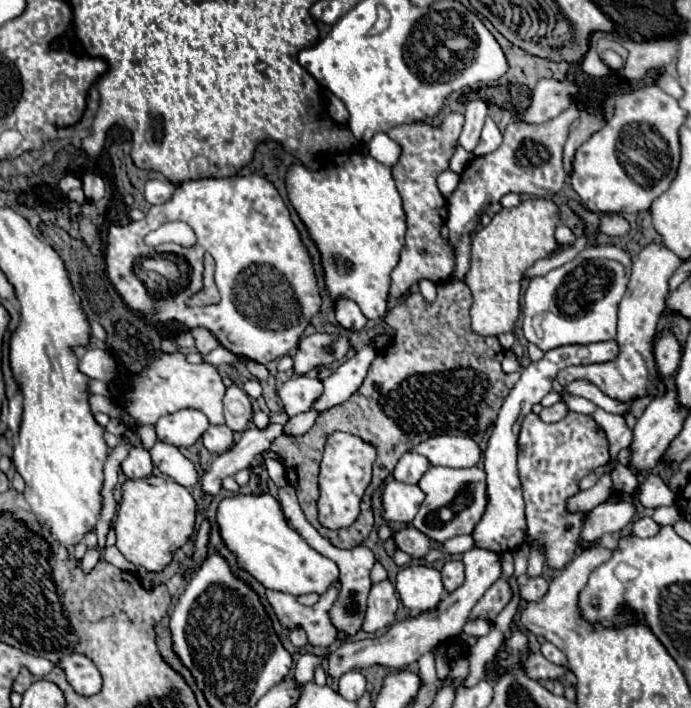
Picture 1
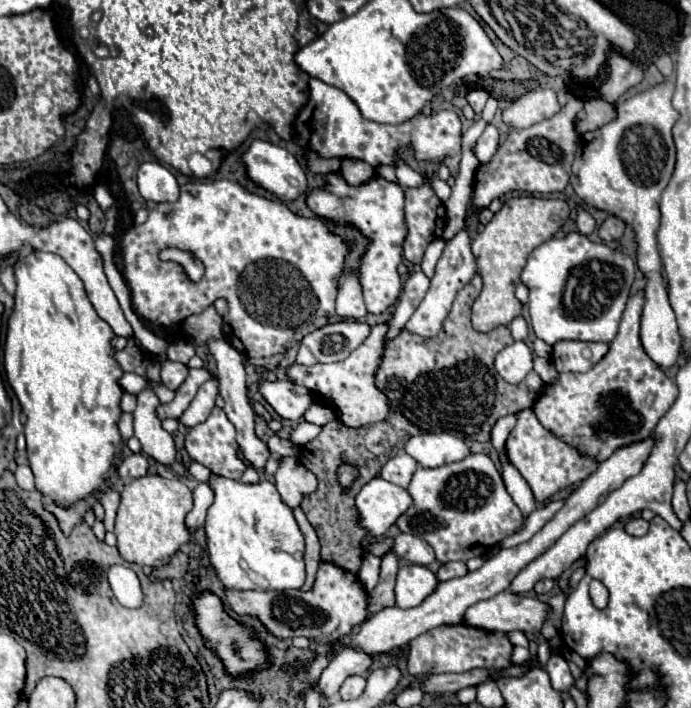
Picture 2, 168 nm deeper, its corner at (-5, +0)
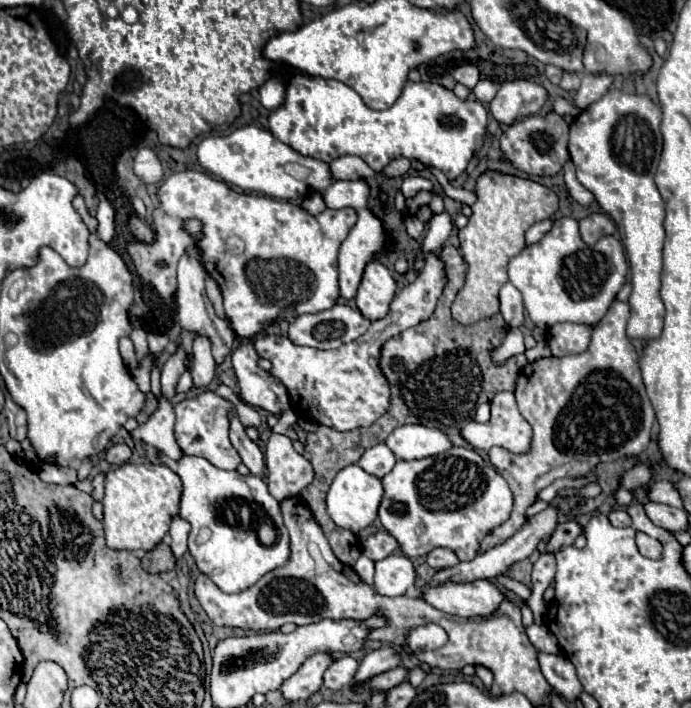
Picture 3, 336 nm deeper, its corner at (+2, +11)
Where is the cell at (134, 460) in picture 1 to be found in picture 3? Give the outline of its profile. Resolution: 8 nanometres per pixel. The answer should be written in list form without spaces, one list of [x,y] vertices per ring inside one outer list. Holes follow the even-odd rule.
[[[125,443],[113,445],[105,451],[105,461],[111,465],[123,465],[129,461],[129,457],[131,457],[131,449]]]

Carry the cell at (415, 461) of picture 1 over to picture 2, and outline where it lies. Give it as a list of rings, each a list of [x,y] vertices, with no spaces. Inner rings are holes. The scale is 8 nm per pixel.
[[[398,454],[398,456],[390,458],[390,460],[384,464],[380,476],[382,476],[384,480],[392,482],[392,484],[398,484],[398,486],[404,486],[404,488],[406,488],[406,486],[410,484],[410,480],[412,480],[416,468],[418,468],[418,462],[416,462],[412,456],[408,456],[408,454]]]

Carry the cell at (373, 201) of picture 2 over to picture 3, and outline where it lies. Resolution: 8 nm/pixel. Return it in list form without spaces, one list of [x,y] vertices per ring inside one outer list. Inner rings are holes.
[[[371,261],[363,273],[355,305],[369,321],[383,319],[389,313],[389,303],[393,301],[395,291],[397,283],[391,277],[389,269],[379,261]]]

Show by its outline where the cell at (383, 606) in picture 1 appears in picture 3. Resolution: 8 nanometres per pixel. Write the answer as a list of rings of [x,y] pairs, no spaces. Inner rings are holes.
[[[379,531],[379,533],[371,535],[363,543],[363,549],[361,549],[361,553],[367,555],[371,561],[385,559],[387,555],[391,555],[395,551],[397,551],[397,541],[393,541],[393,537],[389,537],[389,533],[385,533],[385,531]]]

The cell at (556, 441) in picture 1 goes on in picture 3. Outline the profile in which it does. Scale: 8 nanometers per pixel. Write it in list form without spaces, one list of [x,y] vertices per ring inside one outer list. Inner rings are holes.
[[[501,391],[491,399],[491,419],[485,425],[471,421],[461,429],[461,437],[473,449],[489,451],[493,445],[499,445],[513,453],[525,453],[533,431],[521,417],[515,395],[511,391]]]

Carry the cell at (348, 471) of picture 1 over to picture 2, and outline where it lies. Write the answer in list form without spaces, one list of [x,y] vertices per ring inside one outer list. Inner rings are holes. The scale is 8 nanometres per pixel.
[[[346,460],[340,462],[336,474],[338,474],[338,486],[340,486],[344,492],[348,492],[348,488],[352,486],[352,482],[358,480],[358,468],[356,468],[352,462],[346,462]]]

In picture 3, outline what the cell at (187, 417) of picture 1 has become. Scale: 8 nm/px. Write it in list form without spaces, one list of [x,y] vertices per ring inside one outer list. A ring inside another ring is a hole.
[[[195,335],[189,371],[193,375],[195,387],[207,387],[215,375],[215,359],[211,353],[211,341],[205,335]]]

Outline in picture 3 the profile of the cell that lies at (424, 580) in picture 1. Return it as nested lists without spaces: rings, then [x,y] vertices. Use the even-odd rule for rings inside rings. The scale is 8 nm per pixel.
[[[389,555],[375,563],[373,585],[379,595],[399,597],[415,583],[415,567],[405,555]]]

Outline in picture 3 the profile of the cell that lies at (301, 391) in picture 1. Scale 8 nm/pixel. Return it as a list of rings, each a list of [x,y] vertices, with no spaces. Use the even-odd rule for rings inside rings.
[[[239,343],[231,353],[239,399],[263,411],[279,415],[281,411],[289,409],[289,395],[271,373],[259,369],[257,361],[259,357],[251,343]]]

